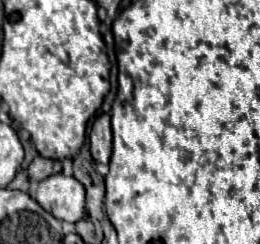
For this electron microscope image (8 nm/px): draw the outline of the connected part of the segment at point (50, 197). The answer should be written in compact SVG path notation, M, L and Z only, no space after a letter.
M54 174L40 182L36 202L54 218L76 224L86 216L86 192L74 176Z

